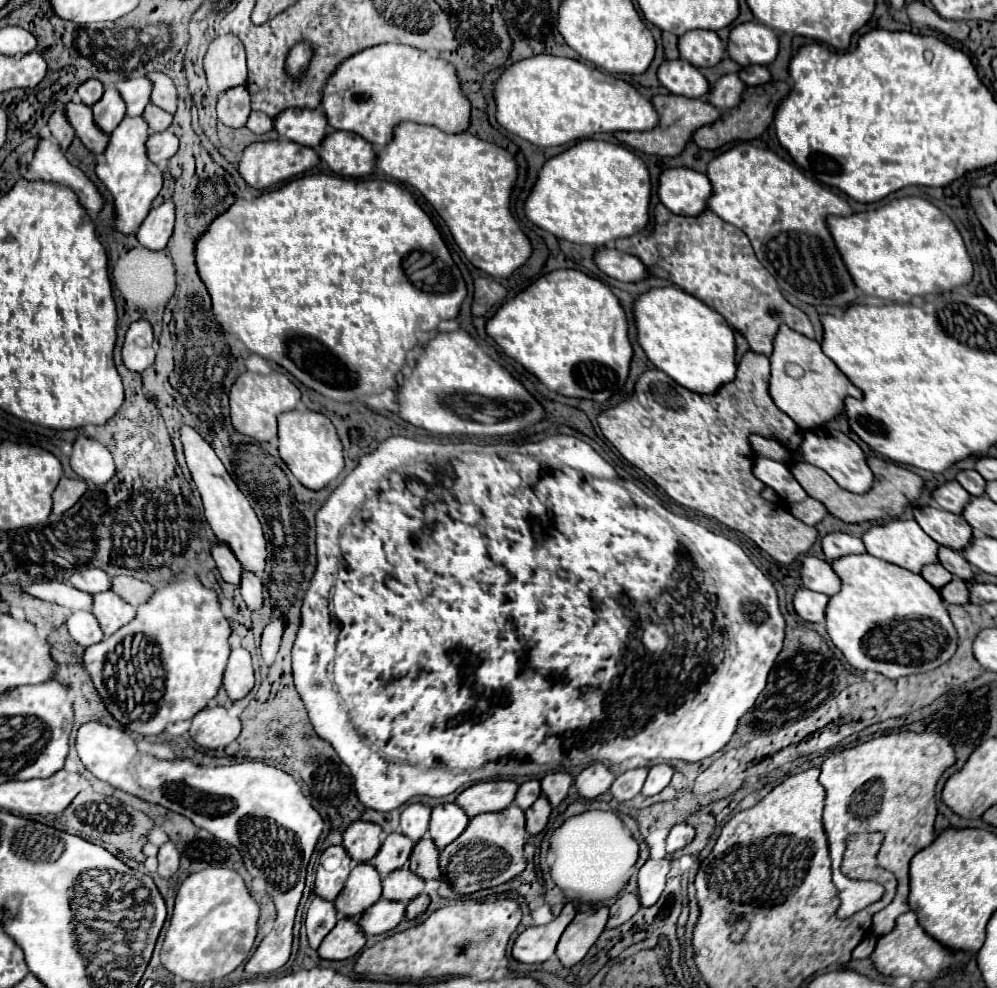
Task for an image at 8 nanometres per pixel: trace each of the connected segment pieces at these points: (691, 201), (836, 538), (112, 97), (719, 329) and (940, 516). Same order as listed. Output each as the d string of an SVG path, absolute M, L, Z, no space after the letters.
M671 168L661 174L659 198L673 212L681 216L697 216L707 210L707 198L711 196L711 182L705 174Z
M833 532L821 538L823 542L823 552L827 556L827 560L837 560L841 556L847 554L863 554L867 552L867 548L863 546L863 540L845 532Z
M107 88L103 98L91 110L97 126L107 134L111 134L111 130L115 130L125 116L123 98L119 98L119 92L115 88Z
M653 288L637 298L635 320L639 330L637 342L649 360L681 386L699 394L713 394L723 384L735 380L735 330L699 298L679 288Z
M927 506L927 508L915 508L915 518L919 526L941 546L963 550L971 544L973 528L965 522L963 516Z

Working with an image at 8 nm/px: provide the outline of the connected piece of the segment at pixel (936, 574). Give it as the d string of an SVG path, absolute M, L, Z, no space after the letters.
M931 564L931 566L925 566L923 568L923 578L933 584L935 588L943 588L947 582L953 580L953 574L949 570L945 570L941 564Z

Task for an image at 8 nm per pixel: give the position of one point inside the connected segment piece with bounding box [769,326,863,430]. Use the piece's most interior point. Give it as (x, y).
(817, 397)

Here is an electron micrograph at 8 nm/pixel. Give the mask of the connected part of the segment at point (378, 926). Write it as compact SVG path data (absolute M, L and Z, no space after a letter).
M379 900L363 916L359 916L357 926L365 936L387 934L387 932L395 930L395 926L401 922L403 914L405 914L405 906L401 902Z

